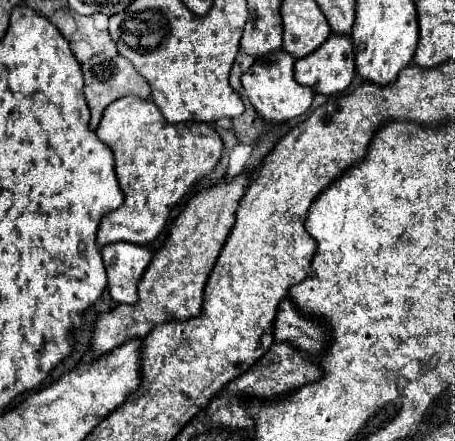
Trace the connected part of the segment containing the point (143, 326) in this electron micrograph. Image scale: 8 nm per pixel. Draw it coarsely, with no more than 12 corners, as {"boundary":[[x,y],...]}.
{"boundary":[[252,173],[196,191],[94,355],[200,313]]}

